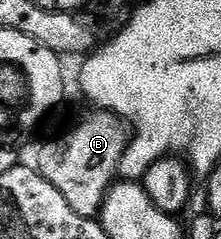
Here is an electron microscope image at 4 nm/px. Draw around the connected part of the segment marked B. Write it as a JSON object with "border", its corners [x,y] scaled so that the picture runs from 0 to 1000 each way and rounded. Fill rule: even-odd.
{"border":[[[484,464],[416,469],[434,473],[407,477],[294,582],[290,607],[271,590],[208,594],[186,615],[181,644],[163,657],[154,703],[167,724],[190,732],[190,749],[244,766],[244,782],[262,782],[262,799],[281,799],[281,820],[299,828],[299,849],[317,849],[317,866],[335,866],[335,883],[353,883],[353,900],[430,912],[448,895],[452,870],[471,862],[471,824],[489,812],[489,795],[507,787],[516,762],[529,753],[543,669],[579,623],[588,556],[570,536],[566,510],[548,506],[525,477]]]}

